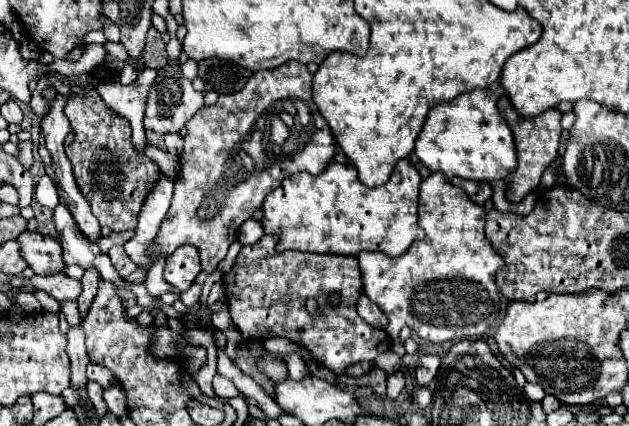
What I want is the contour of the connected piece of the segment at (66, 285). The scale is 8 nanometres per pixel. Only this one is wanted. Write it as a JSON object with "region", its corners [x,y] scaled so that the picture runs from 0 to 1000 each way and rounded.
{"region":[[[79,646],[79,650],[51,650],[48,664],[60,683],[73,683],[89,707],[121,707],[130,688],[130,664],[124,655],[111,655],[105,646]]]}

